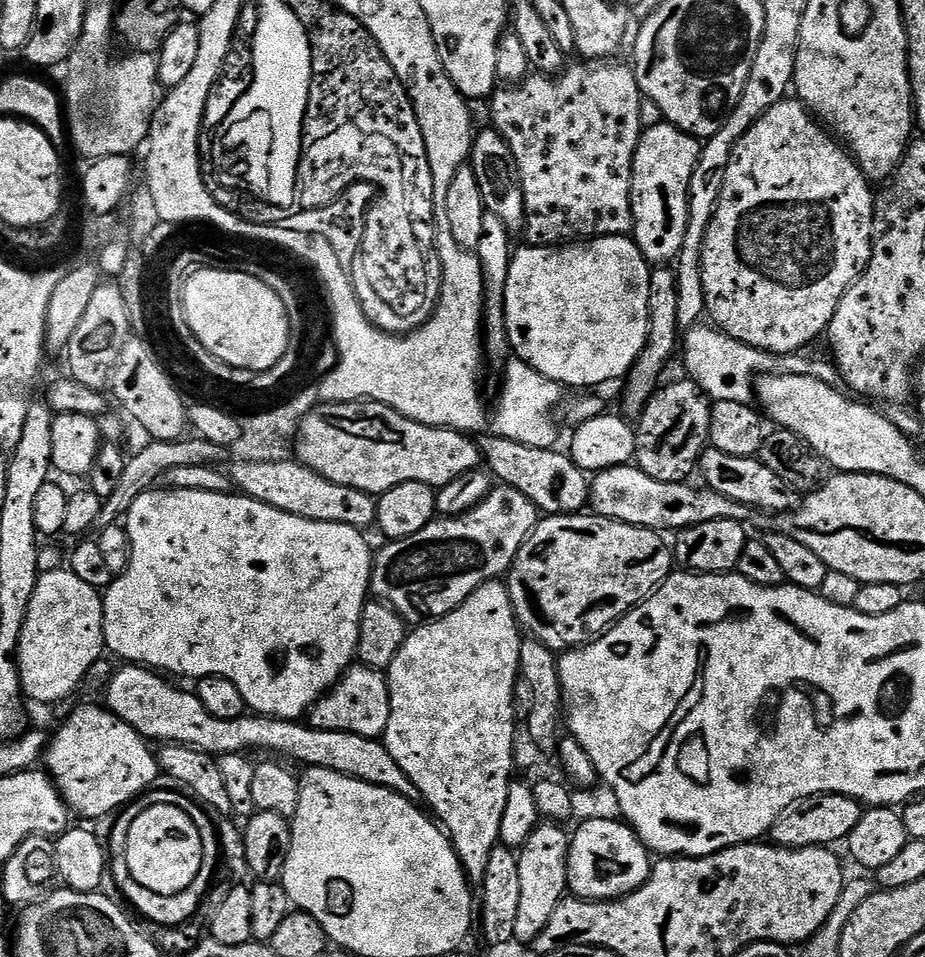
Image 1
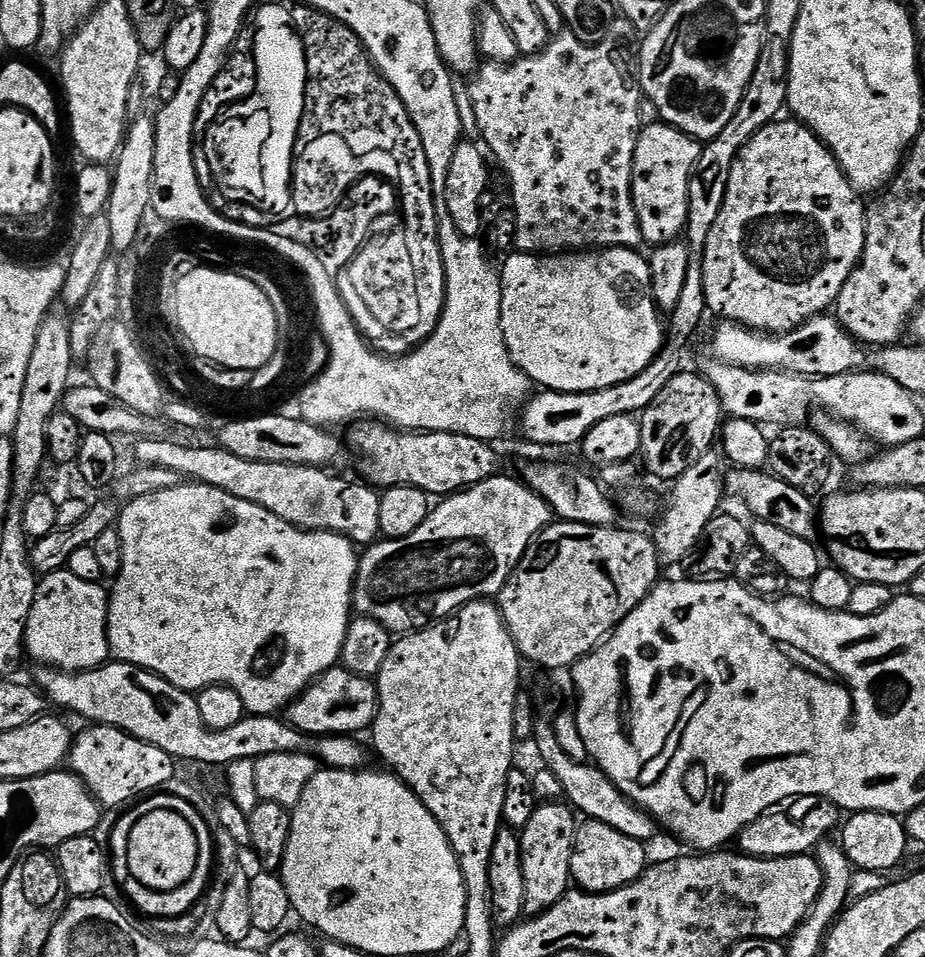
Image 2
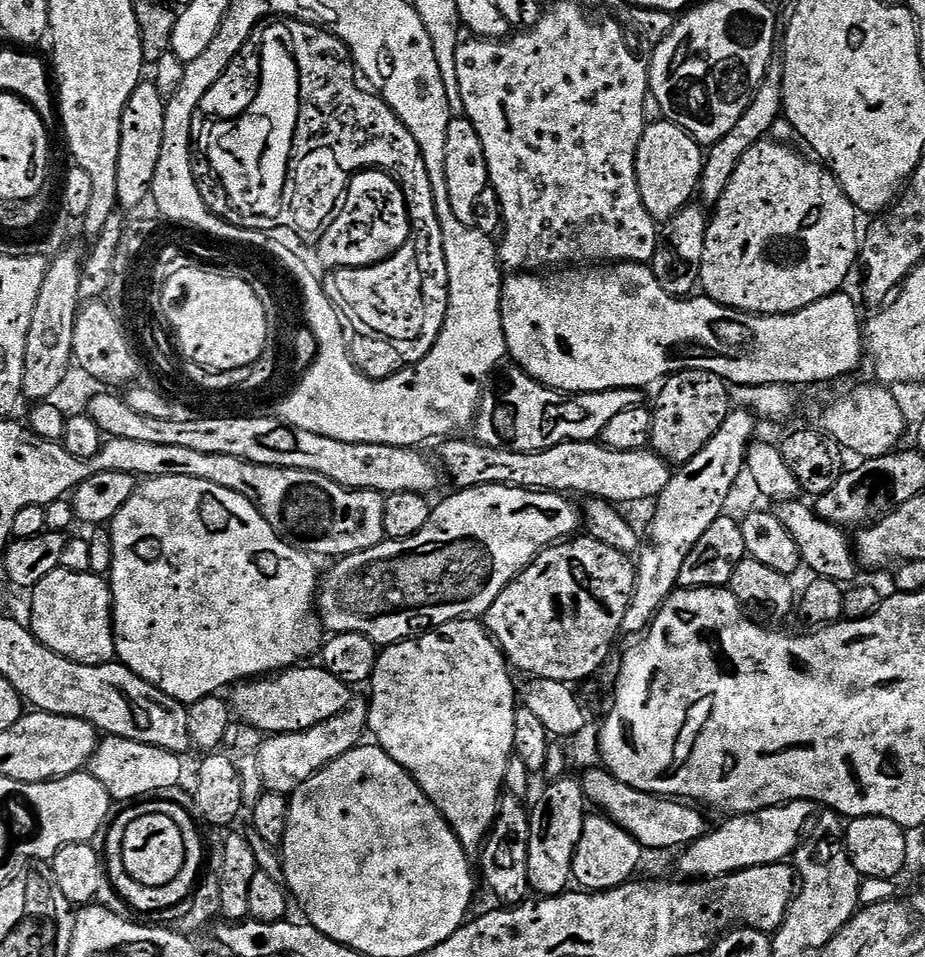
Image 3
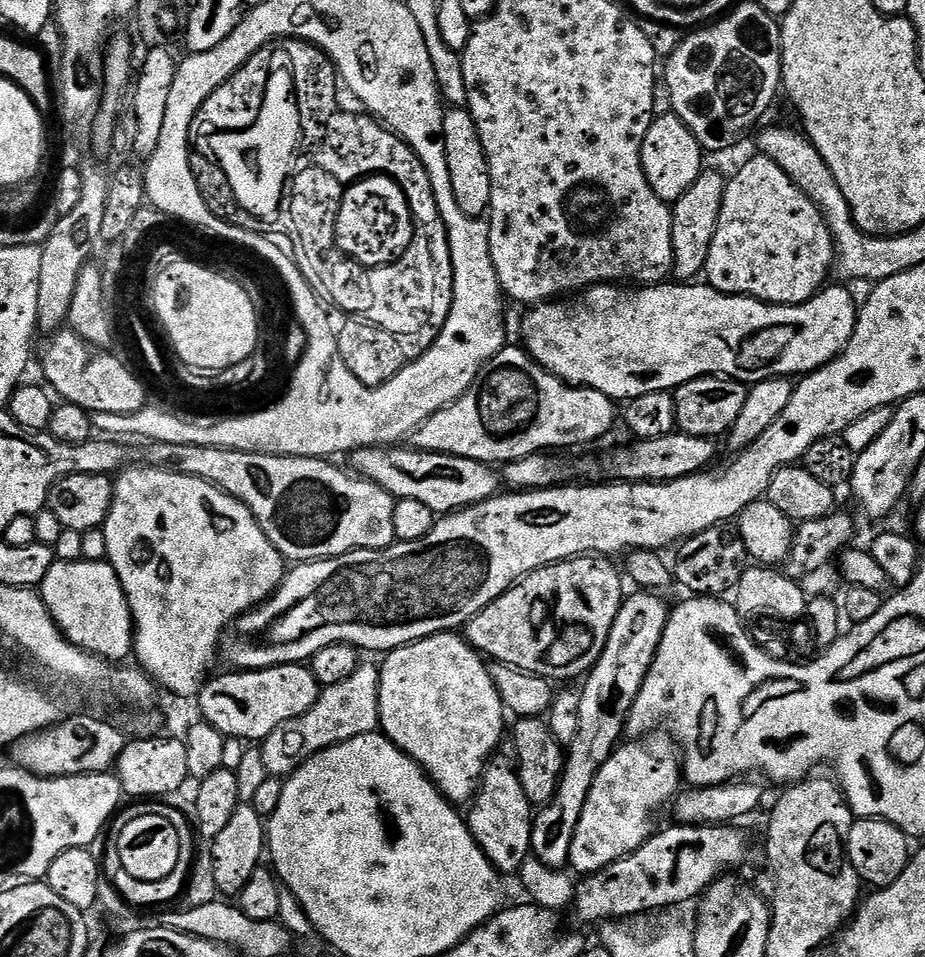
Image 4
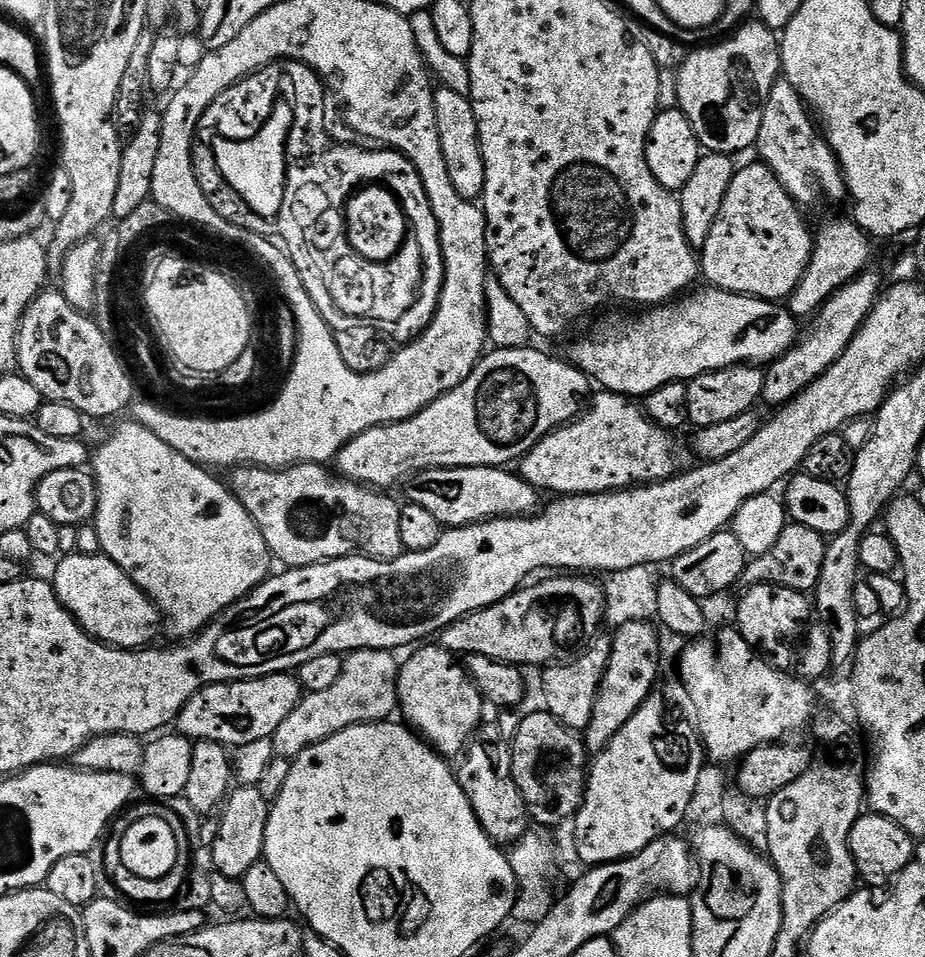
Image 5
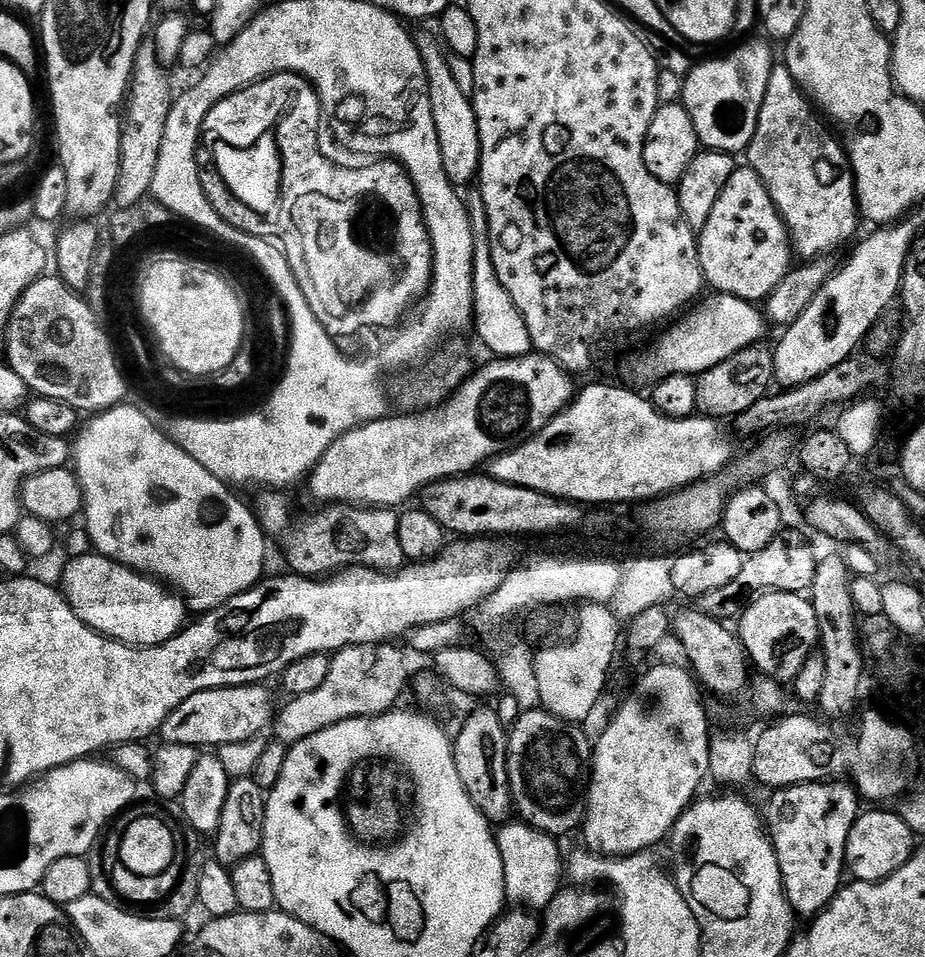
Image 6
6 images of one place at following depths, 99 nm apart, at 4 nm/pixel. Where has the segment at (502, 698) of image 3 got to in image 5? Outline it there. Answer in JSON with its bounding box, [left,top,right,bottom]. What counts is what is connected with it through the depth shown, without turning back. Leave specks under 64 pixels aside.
[398,646,486,757]

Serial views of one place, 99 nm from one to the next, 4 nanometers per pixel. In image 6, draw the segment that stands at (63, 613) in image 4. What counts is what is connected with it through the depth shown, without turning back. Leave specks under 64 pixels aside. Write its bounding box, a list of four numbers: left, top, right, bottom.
[62,554,190,648]

